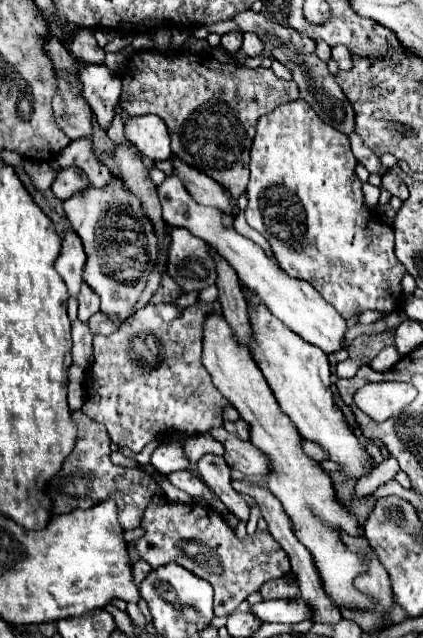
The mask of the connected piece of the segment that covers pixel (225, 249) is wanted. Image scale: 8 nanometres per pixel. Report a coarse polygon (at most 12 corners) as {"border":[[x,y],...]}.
{"border":[[182,180],[158,186],[162,216],[208,242],[280,322],[326,354],[346,322],[260,244],[224,226]]}

